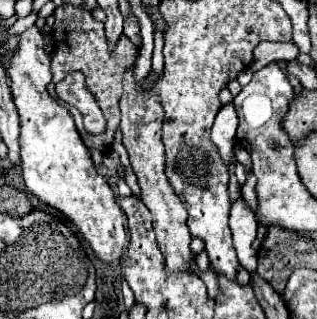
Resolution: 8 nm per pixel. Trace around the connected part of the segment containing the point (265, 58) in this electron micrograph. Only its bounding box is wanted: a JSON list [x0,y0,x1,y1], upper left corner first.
[250,42,300,70]

